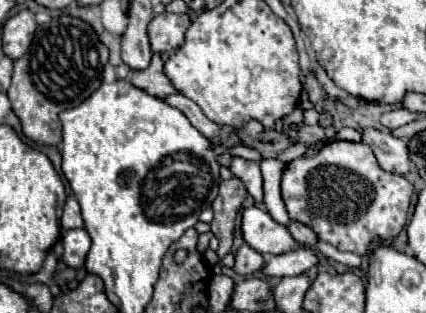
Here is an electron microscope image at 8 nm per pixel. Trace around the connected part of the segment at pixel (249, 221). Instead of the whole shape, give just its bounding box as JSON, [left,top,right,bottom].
[242,207,298,255]

